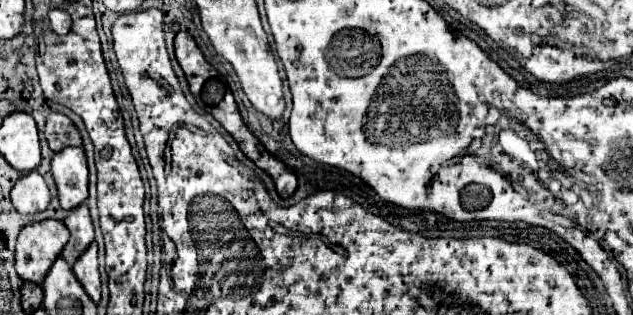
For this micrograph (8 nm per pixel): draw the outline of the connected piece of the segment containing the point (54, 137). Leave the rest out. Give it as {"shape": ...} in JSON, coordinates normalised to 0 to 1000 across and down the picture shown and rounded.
{"shape":[[[77,362],[71,400],[71,438],[84,483],[93,483],[106,463],[128,463],[128,432],[118,394],[103,362]]]}

